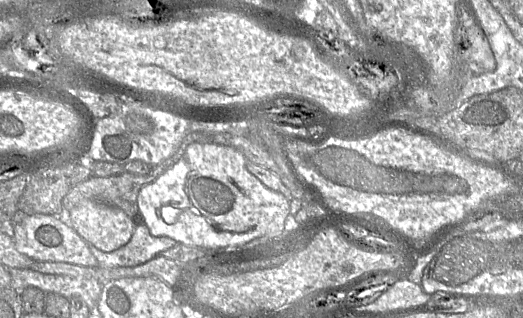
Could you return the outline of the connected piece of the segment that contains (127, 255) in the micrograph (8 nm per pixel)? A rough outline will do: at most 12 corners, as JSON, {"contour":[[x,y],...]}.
{"contour":[[136,225],[115,251],[89,249],[99,268],[134,267],[177,244]]}

